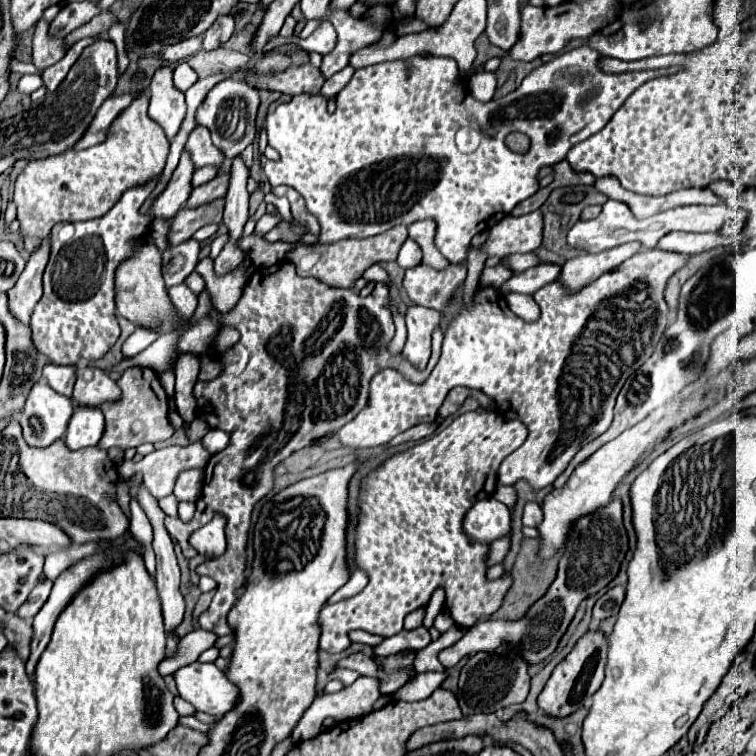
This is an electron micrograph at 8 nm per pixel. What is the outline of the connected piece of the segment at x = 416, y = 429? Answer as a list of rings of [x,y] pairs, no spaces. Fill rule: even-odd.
[[[418,424],[418,426],[412,426],[410,430],[398,434],[394,440],[388,442],[388,448],[390,446],[398,446],[402,442],[410,442],[410,440],[422,440],[422,438],[428,438],[436,432],[436,424]]]

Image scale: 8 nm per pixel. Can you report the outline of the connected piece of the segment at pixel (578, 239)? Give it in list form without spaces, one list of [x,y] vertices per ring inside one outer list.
[[[608,200],[602,206],[602,212],[592,218],[592,220],[578,220],[572,230],[568,232],[568,244],[572,248],[596,254],[596,252],[604,252],[610,250],[614,246],[626,244],[626,242],[640,242],[644,248],[656,248],[658,240],[670,232],[720,232],[726,224],[728,218],[728,210],[730,206],[726,204],[716,204],[716,206],[680,206],[680,208],[672,208],[668,212],[660,212],[656,216],[650,216],[646,220],[636,220],[634,214],[630,212],[630,208],[626,208],[626,204],[616,202],[616,200]]]

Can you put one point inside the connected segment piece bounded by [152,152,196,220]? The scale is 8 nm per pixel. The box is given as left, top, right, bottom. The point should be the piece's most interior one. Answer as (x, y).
(174, 197)

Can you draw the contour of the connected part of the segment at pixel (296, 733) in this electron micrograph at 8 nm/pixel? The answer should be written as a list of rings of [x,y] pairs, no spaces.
[[[358,678],[352,686],[348,686],[344,692],[338,694],[324,694],[318,696],[312,706],[304,712],[304,716],[298,720],[298,724],[292,730],[292,740],[308,740],[312,736],[320,734],[322,720],[332,716],[338,722],[360,718],[372,710],[372,704],[380,698],[378,682],[372,678]]]

